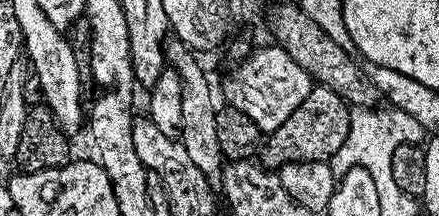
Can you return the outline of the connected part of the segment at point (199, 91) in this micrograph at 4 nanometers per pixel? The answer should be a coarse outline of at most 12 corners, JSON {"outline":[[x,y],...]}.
{"outline":[[182,42],[166,49],[179,72],[181,133],[193,166],[222,181],[217,108],[196,53]]}

